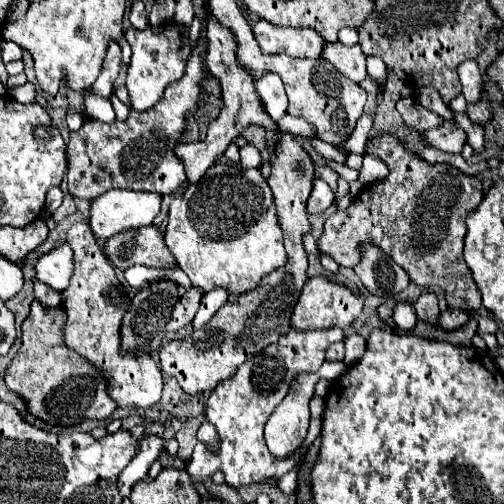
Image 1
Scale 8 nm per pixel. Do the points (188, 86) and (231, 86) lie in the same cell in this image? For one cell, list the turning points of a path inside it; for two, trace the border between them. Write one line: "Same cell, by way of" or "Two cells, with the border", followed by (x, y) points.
Two cells, with the border (205, 64), (206, 72), (209, 72), (213, 77), (216, 77), (219, 80), (221, 86), (221, 97)

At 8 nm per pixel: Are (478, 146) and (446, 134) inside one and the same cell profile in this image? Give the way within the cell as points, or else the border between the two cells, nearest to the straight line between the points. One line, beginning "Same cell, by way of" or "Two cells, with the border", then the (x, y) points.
Two cells, with the border (455, 122), (455, 125), (458, 125), (468, 135), (468, 143)

